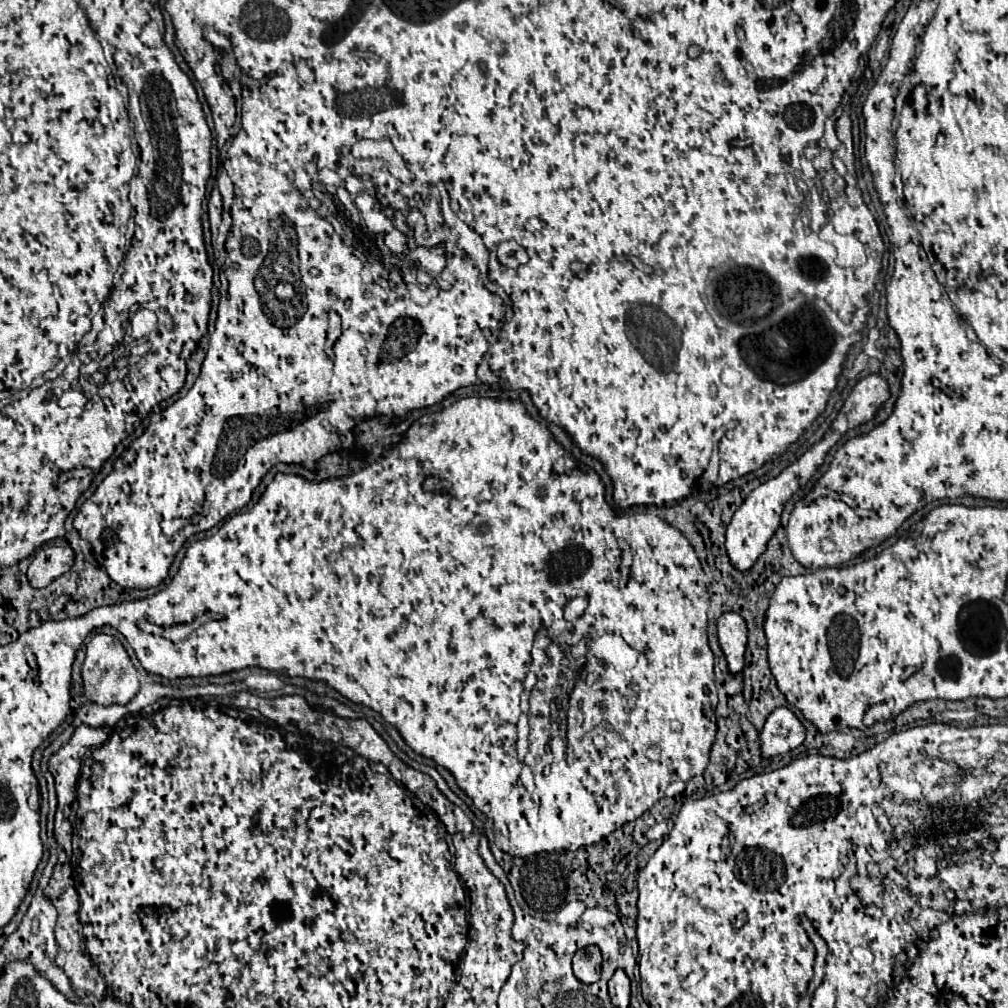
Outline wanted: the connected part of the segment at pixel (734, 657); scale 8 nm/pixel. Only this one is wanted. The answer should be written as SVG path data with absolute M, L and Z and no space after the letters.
M727 612L717 620L717 637L719 645L727 657L729 669L733 673L743 671L743 653L747 645L747 625L741 615Z

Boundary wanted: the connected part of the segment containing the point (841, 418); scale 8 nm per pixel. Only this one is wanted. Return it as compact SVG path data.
M869 375L861 379L849 393L845 405L841 407L831 427L839 433L845 433L847 429L871 421L877 415L877 411L883 407L883 403L889 399L889 395L891 395L889 383L881 375Z

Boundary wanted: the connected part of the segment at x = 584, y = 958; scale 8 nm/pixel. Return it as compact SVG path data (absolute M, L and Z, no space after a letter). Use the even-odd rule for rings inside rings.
M583 947L573 957L575 977L583 983L595 983L601 975L601 951L599 947Z

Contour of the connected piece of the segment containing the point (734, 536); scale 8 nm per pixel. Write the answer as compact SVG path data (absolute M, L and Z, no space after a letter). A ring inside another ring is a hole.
M829 432L821 441L814 444L802 456L797 459L793 465L789 465L779 477L759 485L745 501L743 505L735 511L731 523L727 525L727 533L725 533L725 551L729 555L731 565L737 571L749 571L757 557L761 553L765 553L769 539L773 537L773 533L779 527L779 519L783 513L783 507L787 503L787 499L797 493L803 485L807 485L807 481L813 477L813 473L819 469L819 466L824 462L824 457L840 439L841 435L837 432Z

